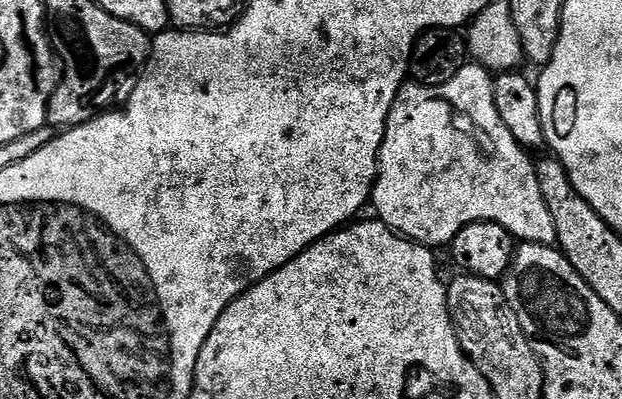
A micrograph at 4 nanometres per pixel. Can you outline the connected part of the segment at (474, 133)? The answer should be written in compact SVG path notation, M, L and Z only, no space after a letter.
M468 62L453 77L453 81L445 81L436 87L428 87L422 83L414 81L404 82L403 88L397 93L397 97L391 106L391 112L387 118L387 128L383 144L379 150L379 173L375 176L375 190L371 192L370 202L375 203L375 211L378 222L384 223L404 239L409 239L413 243L421 243L425 247L432 249L446 248L470 223L496 223L514 235L516 240L524 243L542 243L544 245L554 244L557 240L557 225L553 225L553 213L549 213L549 205L543 196L543 189L539 184L539 178L535 172L535 163L526 155L524 144L515 138L513 132L507 128L505 121L501 119L501 113L497 109L495 100L495 79L492 72L486 67L479 66L478 63Z

